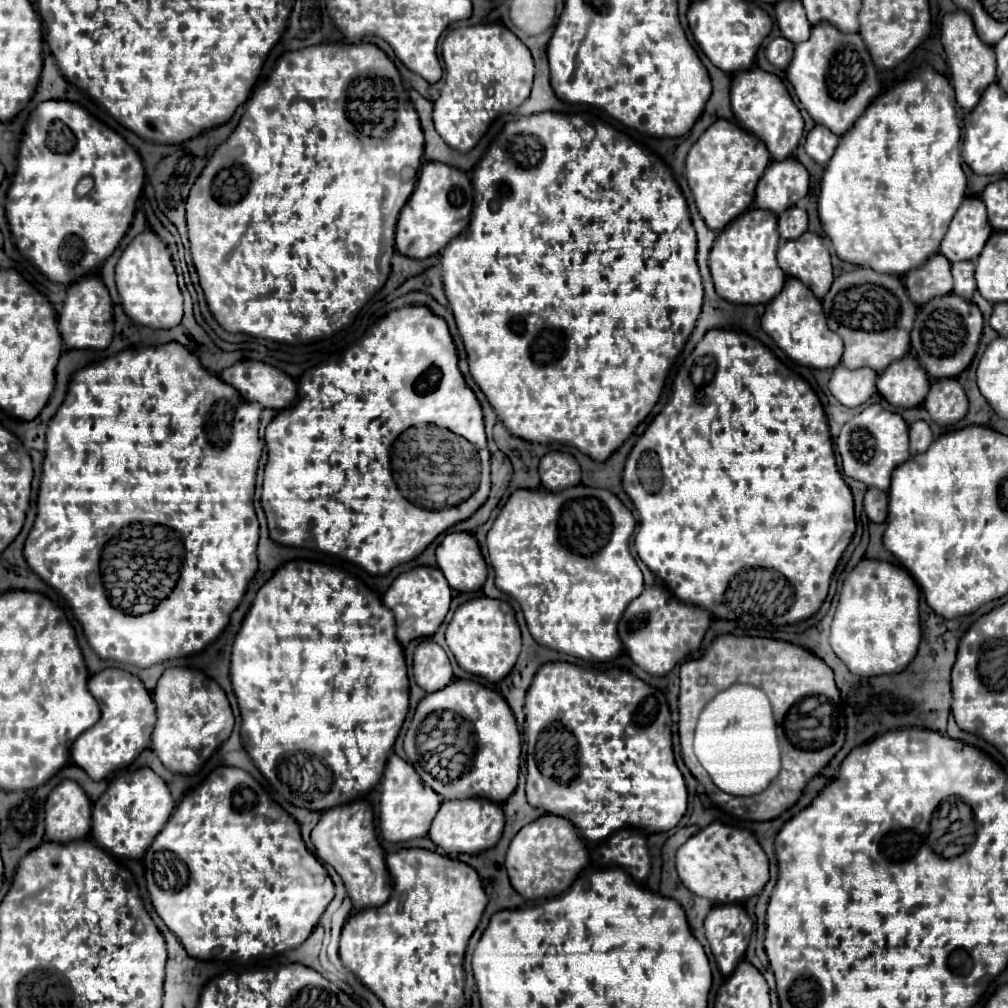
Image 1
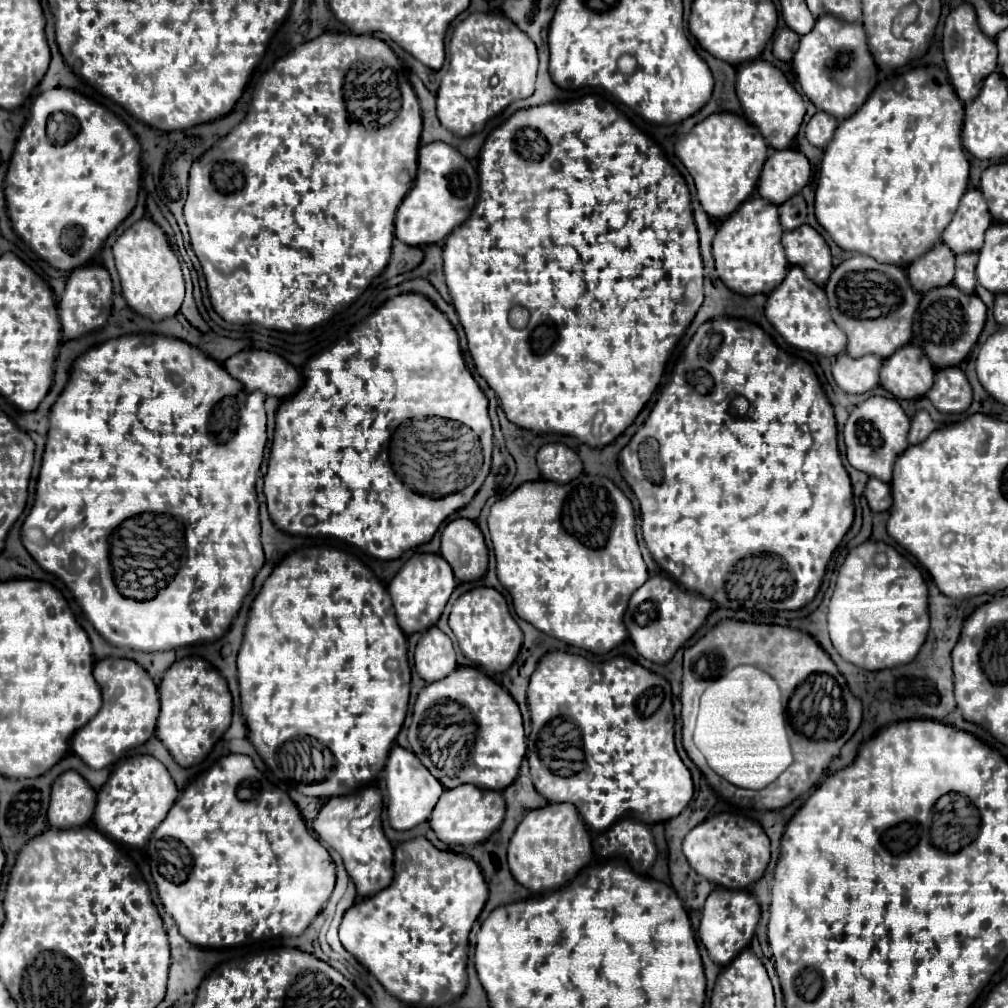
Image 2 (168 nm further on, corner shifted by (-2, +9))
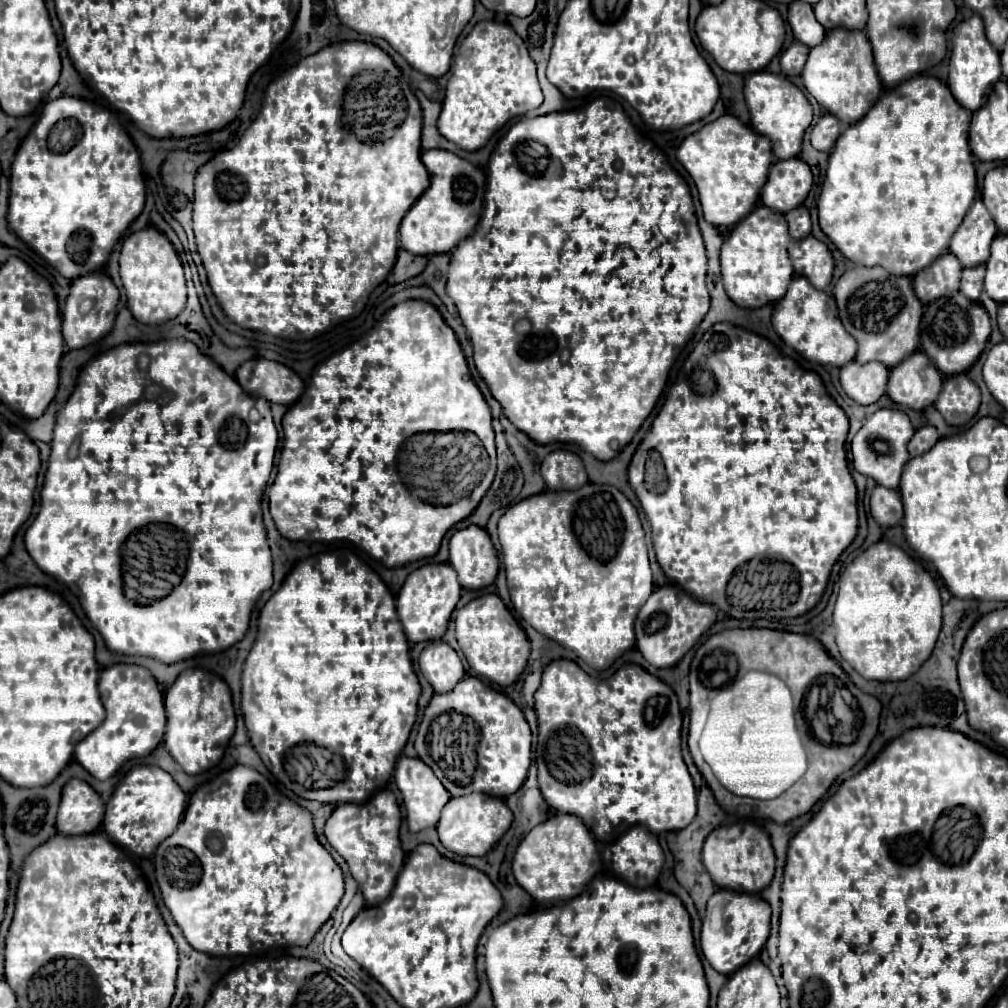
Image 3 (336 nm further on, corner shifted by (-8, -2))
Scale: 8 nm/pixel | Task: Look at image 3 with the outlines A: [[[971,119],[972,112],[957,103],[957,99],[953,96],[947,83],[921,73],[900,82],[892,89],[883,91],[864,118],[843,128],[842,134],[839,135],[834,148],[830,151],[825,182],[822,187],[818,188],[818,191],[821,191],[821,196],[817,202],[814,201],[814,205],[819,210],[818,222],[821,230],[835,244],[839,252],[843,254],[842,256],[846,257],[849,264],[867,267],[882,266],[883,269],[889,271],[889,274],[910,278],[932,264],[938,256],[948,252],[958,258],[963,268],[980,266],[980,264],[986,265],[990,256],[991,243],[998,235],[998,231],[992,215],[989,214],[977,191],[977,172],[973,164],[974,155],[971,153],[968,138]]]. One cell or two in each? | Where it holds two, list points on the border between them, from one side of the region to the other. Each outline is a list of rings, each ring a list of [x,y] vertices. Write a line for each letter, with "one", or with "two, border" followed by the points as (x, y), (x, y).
A: two, border (979, 196), (971, 203), (962, 221), (952, 234), (947, 248), (949, 251)

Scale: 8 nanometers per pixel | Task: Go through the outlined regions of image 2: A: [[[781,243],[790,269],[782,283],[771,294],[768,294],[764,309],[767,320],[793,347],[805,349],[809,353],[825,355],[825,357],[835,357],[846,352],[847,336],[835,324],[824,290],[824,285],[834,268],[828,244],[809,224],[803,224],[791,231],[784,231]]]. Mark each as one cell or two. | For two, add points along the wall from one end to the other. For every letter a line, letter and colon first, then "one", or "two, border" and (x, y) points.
A: two, border (790, 266), (798, 265), (809, 278), (823, 288)

